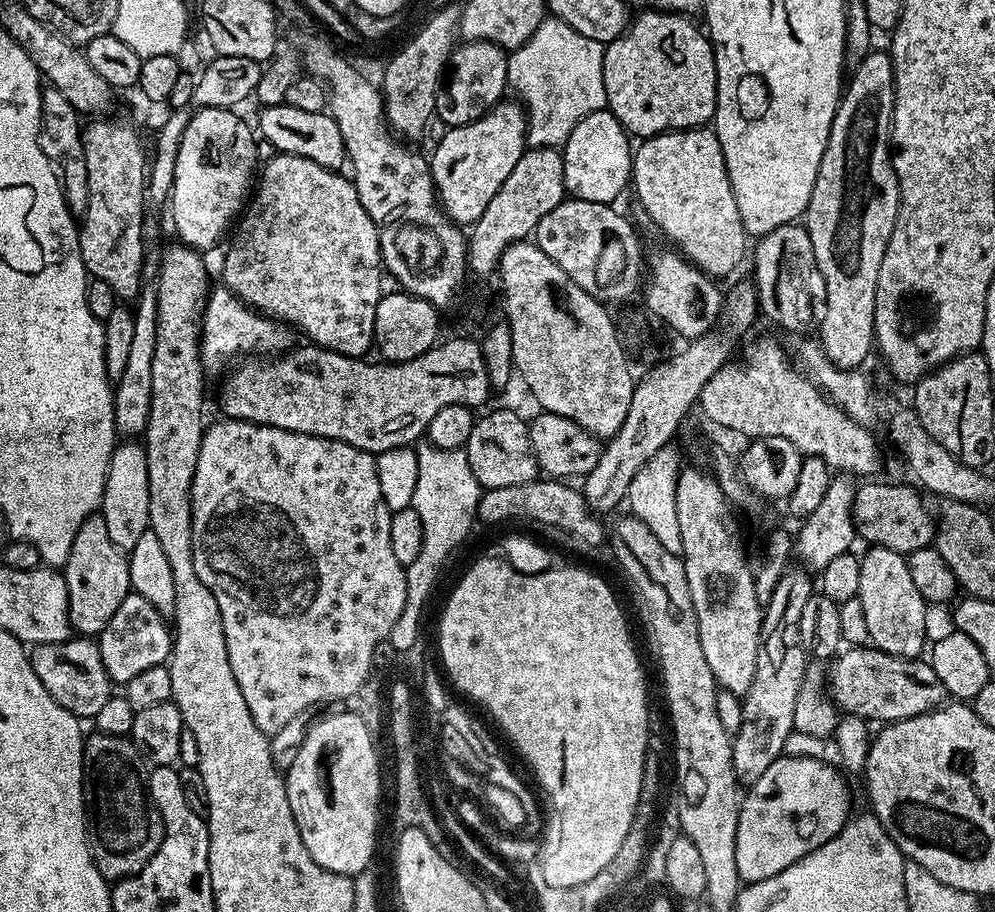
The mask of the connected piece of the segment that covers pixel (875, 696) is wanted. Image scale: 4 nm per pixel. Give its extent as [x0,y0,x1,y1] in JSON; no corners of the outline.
[826,646,950,720]

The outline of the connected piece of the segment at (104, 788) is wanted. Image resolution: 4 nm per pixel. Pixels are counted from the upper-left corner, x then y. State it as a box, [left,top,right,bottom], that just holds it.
[84,731,164,882]

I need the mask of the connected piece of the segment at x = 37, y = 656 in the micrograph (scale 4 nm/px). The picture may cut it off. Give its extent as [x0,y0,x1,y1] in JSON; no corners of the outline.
[31,638,114,718]

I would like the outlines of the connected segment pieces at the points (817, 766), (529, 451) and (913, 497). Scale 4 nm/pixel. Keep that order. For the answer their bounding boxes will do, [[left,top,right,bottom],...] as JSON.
[[734,755,853,884],[466,408,541,489],[852,482,937,554]]

